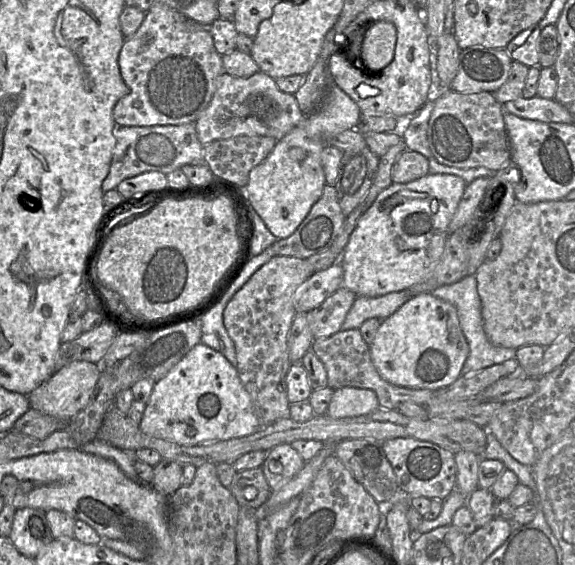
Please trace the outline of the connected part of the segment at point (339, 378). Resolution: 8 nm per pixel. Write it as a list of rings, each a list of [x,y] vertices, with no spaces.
[[[359,329],[340,330],[329,337],[314,339],[311,350],[324,365],[327,372],[327,385],[330,388],[370,389],[375,392],[380,408],[397,410],[403,402],[424,405],[435,393],[434,390],[402,387],[384,380],[372,363],[369,345],[362,338]]]

